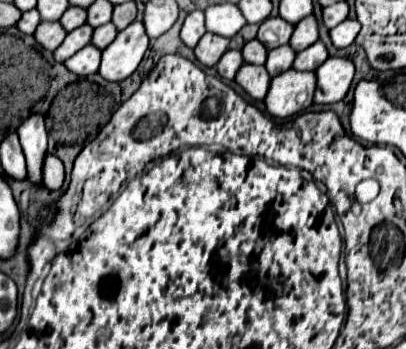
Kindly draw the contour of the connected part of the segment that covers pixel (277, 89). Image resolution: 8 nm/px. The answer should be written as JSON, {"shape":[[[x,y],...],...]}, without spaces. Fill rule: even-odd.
{"shape":[[[292,68],[272,78],[264,102],[272,116],[288,118],[306,110],[314,102],[314,90],[316,90],[316,74],[298,72]]]}

